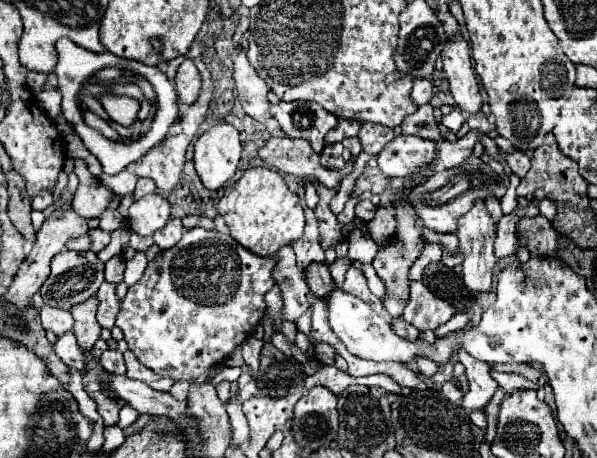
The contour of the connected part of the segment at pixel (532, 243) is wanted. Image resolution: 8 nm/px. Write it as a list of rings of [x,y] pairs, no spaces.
[[[543,215],[521,219],[517,223],[517,237],[527,239],[527,249],[531,255],[557,255],[557,235],[551,221]]]

